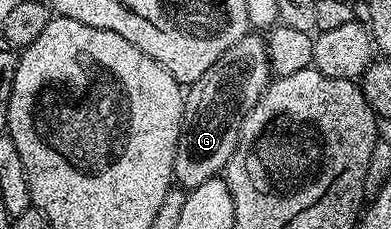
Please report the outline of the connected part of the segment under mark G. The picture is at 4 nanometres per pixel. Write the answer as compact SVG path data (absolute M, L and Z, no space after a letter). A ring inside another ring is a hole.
M246 35L231 47L221 77L201 77L184 94L185 106L173 164L173 180L182 190L199 187L199 183L207 183L207 179L224 170L237 146L245 113L251 111L259 95L269 86L271 70L266 42L253 36Z

